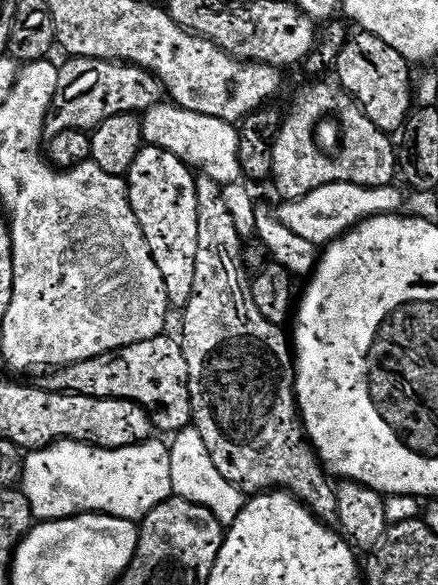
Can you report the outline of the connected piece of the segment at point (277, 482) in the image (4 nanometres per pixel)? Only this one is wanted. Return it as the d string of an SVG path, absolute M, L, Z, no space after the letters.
M206 177L197 179L199 249L195 253L195 285L191 301L183 309L185 320L179 334L183 357L187 357L192 426L203 437L203 445L207 445L207 453L211 453L215 469L219 469L231 485L238 487L242 495L252 497L266 491L287 491L321 522L336 524L337 488L322 467L301 421L301 411L297 407L297 369L290 340L282 328L271 325L255 306L251 276L241 256L243 238L227 209L222 188L221 184Z

